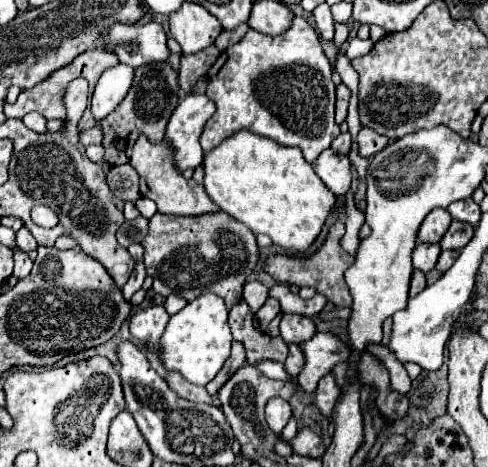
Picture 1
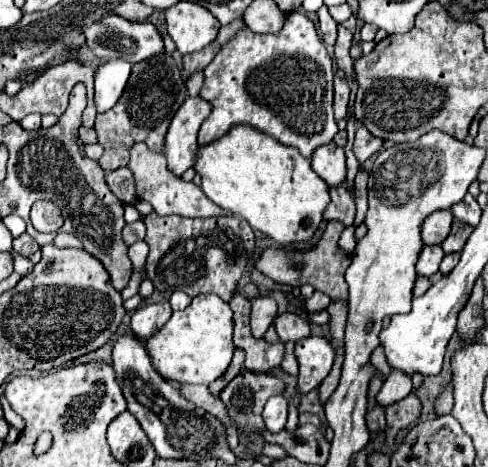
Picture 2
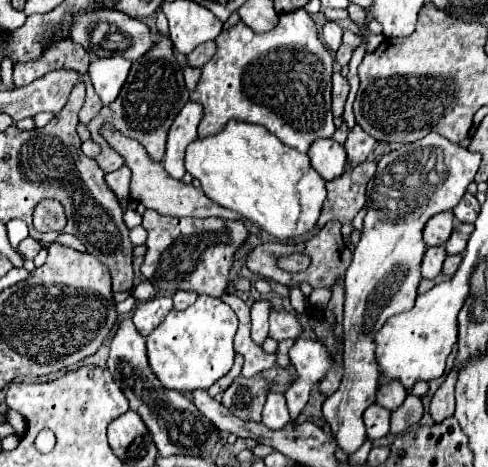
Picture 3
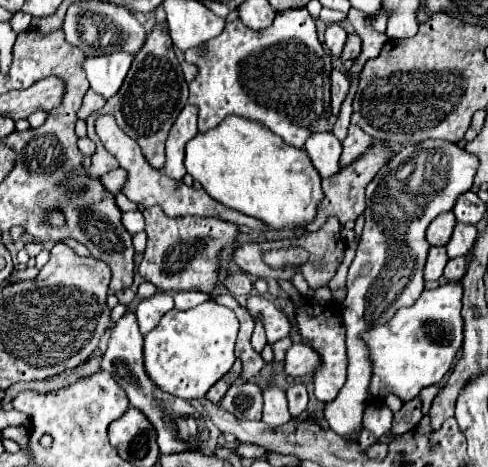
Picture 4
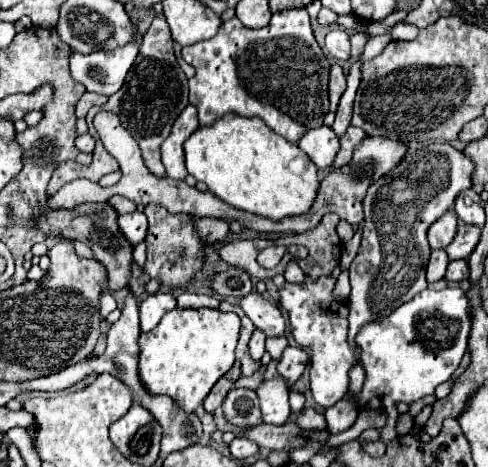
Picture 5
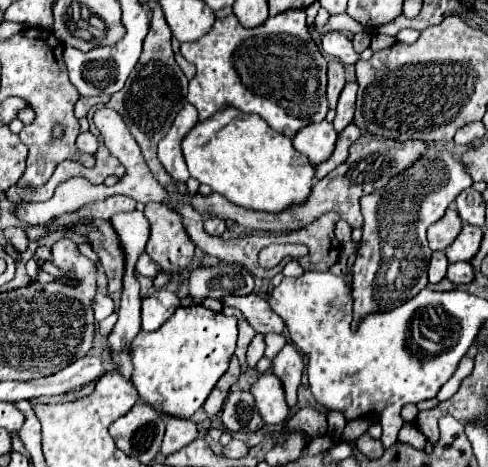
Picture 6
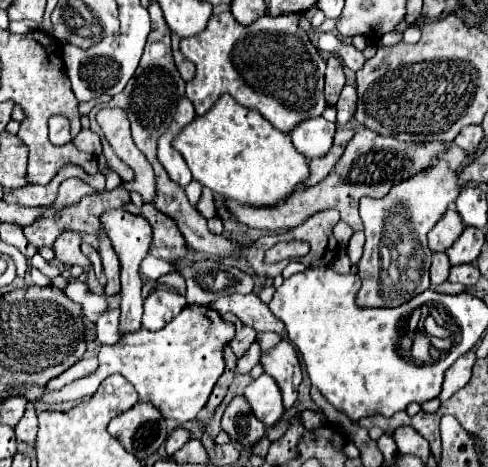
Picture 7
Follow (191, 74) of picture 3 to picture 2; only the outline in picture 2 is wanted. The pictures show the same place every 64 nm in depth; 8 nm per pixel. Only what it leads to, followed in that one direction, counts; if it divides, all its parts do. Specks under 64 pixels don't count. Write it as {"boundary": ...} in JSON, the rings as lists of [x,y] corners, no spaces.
{"boundary":[[[202,72],[192,74],[192,76],[188,78],[188,82],[186,82],[188,94],[190,94],[190,96],[198,96],[200,90],[202,90],[202,84],[204,84],[204,74],[202,74]]]}

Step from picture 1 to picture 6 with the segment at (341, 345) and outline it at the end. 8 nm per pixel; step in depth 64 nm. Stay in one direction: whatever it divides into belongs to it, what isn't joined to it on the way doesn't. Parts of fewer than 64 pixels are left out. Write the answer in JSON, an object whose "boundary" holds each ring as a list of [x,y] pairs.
{"boundary":[[[286,344],[280,354],[272,360],[272,370],[274,374],[282,380],[284,384],[284,390],[286,390],[286,402],[290,408],[294,408],[298,404],[298,398],[296,398],[296,388],[300,384],[300,376],[302,376],[302,370],[304,370],[304,360],[302,360],[302,354],[292,346],[292,344]]]}

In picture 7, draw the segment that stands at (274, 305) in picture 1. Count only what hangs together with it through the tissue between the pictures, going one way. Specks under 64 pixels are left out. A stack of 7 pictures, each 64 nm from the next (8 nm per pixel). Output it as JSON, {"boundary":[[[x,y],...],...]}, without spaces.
{"boundary":[[[254,342],[250,348],[248,348],[248,352],[238,360],[238,370],[236,370],[236,374],[244,374],[244,372],[250,372],[258,362],[260,362],[260,344],[258,342]]]}

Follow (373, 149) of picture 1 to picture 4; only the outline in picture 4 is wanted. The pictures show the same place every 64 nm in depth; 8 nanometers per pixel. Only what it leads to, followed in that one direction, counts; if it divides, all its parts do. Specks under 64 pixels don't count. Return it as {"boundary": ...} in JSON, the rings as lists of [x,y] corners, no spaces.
{"boundary":[[[354,124],[348,128],[348,136],[346,136],[346,140],[342,142],[342,148],[344,148],[344,152],[342,152],[342,166],[348,166],[348,164],[352,164],[354,160],[358,160],[364,152],[368,152],[370,150],[370,146],[374,144],[374,140],[366,134],[366,132],[362,132],[360,128],[356,128]]]}

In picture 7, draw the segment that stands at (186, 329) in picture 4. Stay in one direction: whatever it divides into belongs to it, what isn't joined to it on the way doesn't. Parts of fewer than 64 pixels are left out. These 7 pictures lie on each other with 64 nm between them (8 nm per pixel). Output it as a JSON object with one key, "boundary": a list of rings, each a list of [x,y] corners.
{"boundary":[[[186,306],[170,324],[162,330],[150,332],[140,328],[134,334],[124,336],[118,344],[102,346],[98,352],[100,366],[94,374],[76,380],[62,390],[48,392],[42,396],[44,402],[64,402],[64,400],[80,400],[96,392],[98,384],[118,372],[128,382],[134,384],[136,392],[140,394],[140,402],[154,404],[164,418],[174,418],[178,422],[194,420],[200,408],[206,404],[216,380],[222,376],[226,362],[224,362],[224,348],[230,344],[234,336],[234,324],[224,320],[216,310],[202,308],[202,306]]]}

